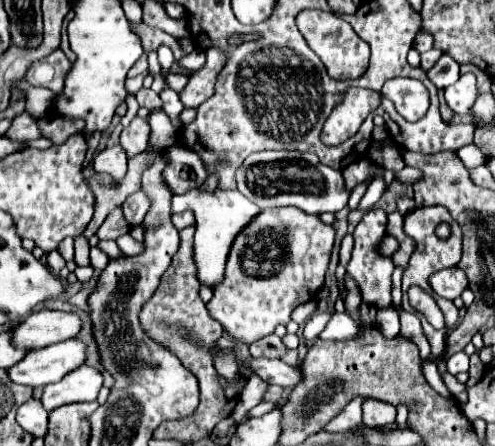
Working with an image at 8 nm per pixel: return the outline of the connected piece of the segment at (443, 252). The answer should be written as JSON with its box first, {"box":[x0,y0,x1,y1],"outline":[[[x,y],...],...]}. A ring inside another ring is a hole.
{"box":[403,206,463,324],"outline":[[[419,206],[419,208],[415,208],[413,212],[409,212],[409,214],[405,216],[405,234],[415,240],[415,252],[411,254],[409,266],[407,266],[407,270],[403,272],[403,308],[411,312],[411,306],[409,306],[409,302],[407,302],[407,290],[409,290],[411,284],[417,284],[417,286],[421,286],[423,290],[427,290],[431,296],[435,296],[435,302],[439,304],[441,312],[445,314],[445,324],[457,324],[459,310],[455,308],[455,304],[453,304],[451,300],[445,300],[445,298],[437,296],[437,294],[431,290],[431,286],[429,286],[429,276],[435,274],[435,272],[439,272],[439,270],[443,270],[443,268],[453,268],[453,266],[459,264],[459,260],[461,260],[461,240],[463,240],[461,226],[451,218],[451,214],[449,214],[449,210],[447,210],[445,206]],[[439,222],[449,222],[449,224],[451,224],[451,228],[453,228],[451,238],[439,240],[439,238],[435,236],[435,226],[437,226]]]}

